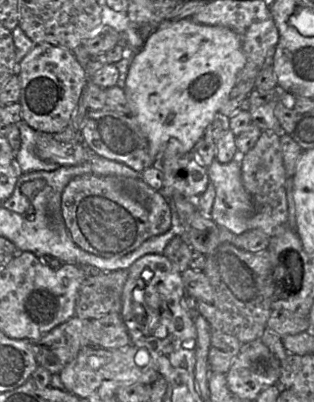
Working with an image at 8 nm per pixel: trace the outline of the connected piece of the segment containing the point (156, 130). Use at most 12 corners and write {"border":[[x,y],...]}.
{"border":[[162,22],[124,92],[160,163],[214,120],[246,64],[238,35]]}

